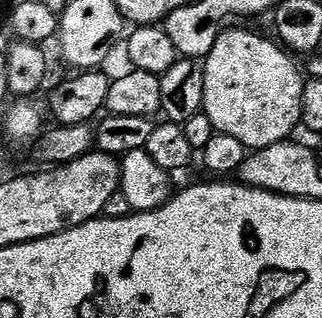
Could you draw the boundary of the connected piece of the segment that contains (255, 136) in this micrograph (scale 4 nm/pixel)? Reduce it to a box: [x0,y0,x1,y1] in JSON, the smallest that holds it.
[203,30,306,151]

